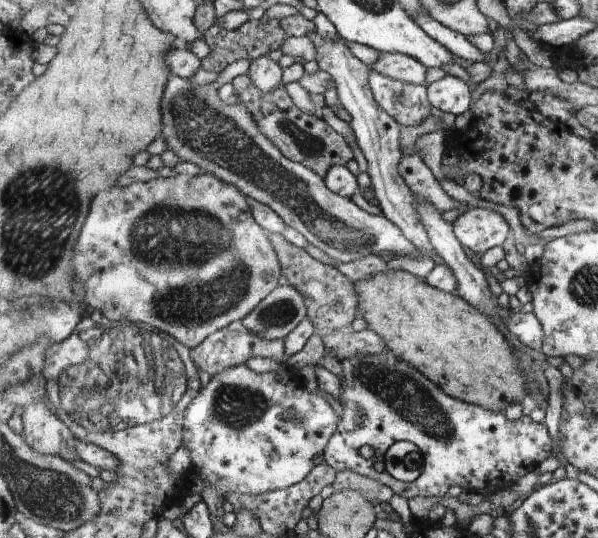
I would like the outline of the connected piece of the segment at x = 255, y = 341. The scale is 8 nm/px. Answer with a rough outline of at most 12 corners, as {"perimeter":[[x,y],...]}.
{"perimeter":[[241,321],[191,349],[213,378],[253,356],[281,358],[283,339],[251,333]]}

